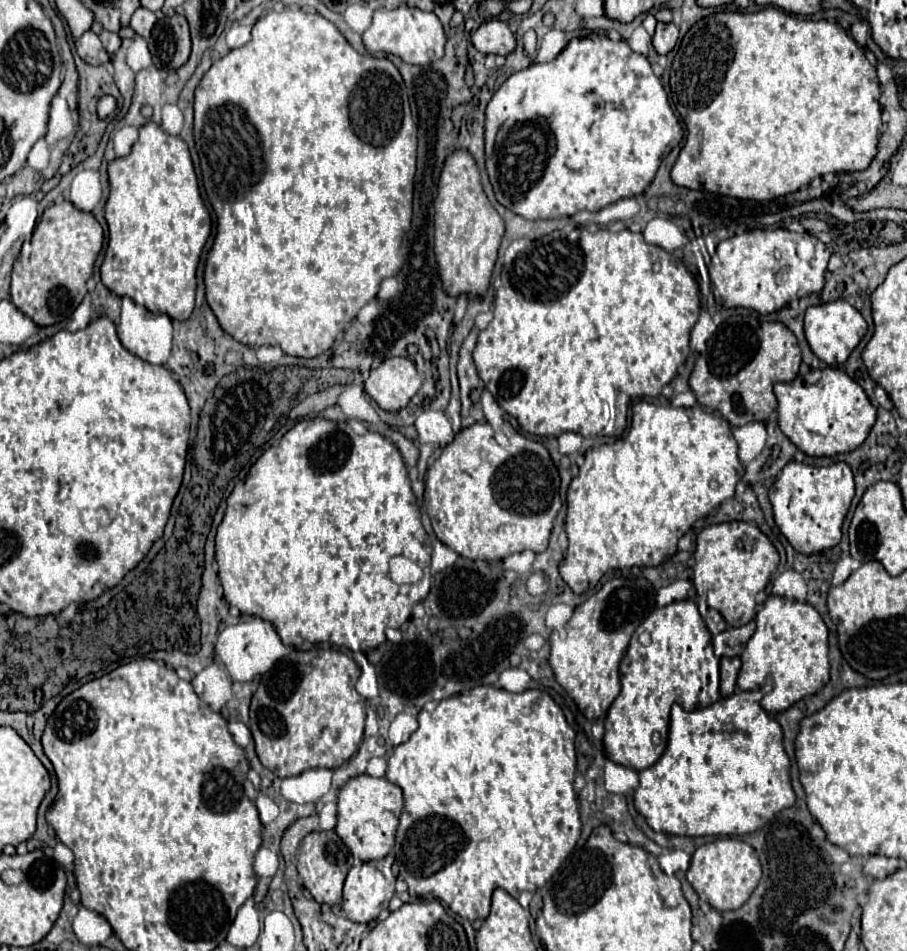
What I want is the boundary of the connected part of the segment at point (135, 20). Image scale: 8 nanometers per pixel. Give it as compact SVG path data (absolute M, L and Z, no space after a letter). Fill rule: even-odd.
M138 8L138 10L134 12L134 16L132 16L130 28L132 28L136 34L140 34L140 36L150 38L150 32L152 32L156 20L158 20L158 18L156 18L156 14L154 14L152 10L148 10L148 8Z

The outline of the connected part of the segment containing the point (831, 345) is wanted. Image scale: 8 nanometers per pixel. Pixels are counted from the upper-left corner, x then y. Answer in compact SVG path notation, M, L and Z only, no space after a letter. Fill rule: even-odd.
M834 300L830 304L820 304L820 306L810 306L804 316L804 334L806 340L812 348L812 352L826 362L828 366L842 366L850 352L858 346L862 336L866 334L866 320L862 314L848 304L846 300Z

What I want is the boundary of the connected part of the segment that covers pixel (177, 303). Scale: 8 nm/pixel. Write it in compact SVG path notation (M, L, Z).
M146 122L140 128L140 138L132 146L132 152L110 162L108 186L110 194L104 206L104 218L108 222L110 240L100 268L102 284L114 294L128 296L136 304L146 306L154 314L186 320L194 308L196 266L212 230L212 220L200 198L198 180L186 142L180 136L166 134L158 124Z

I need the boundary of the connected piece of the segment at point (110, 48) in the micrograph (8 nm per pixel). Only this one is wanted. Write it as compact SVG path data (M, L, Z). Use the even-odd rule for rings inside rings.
M102 30L100 32L100 40L102 40L102 46L106 48L108 54L114 54L120 48L120 44L122 44L120 36L114 34L114 32L108 32L108 30Z

